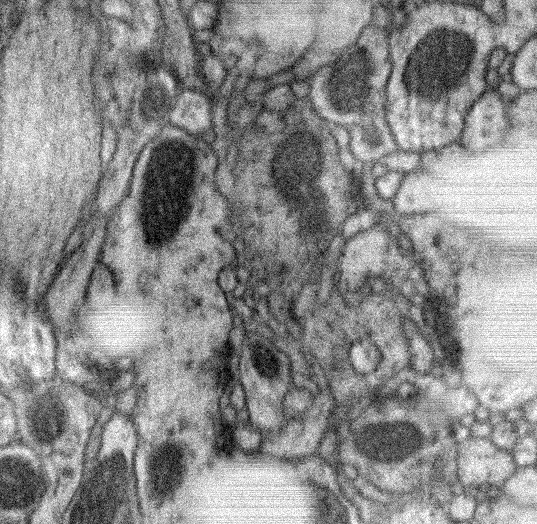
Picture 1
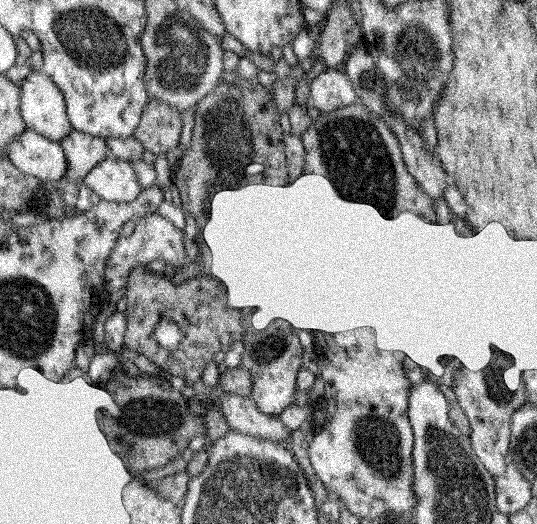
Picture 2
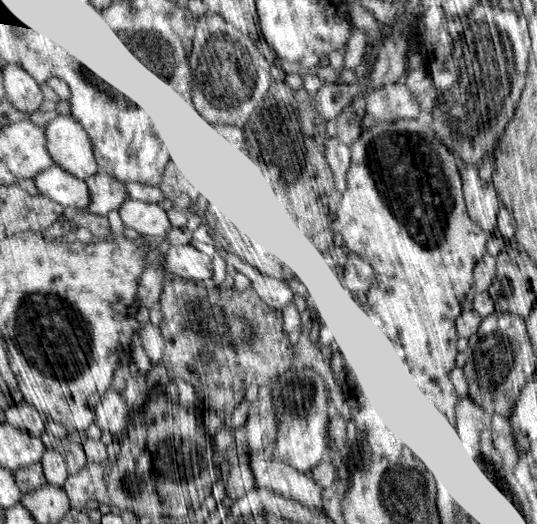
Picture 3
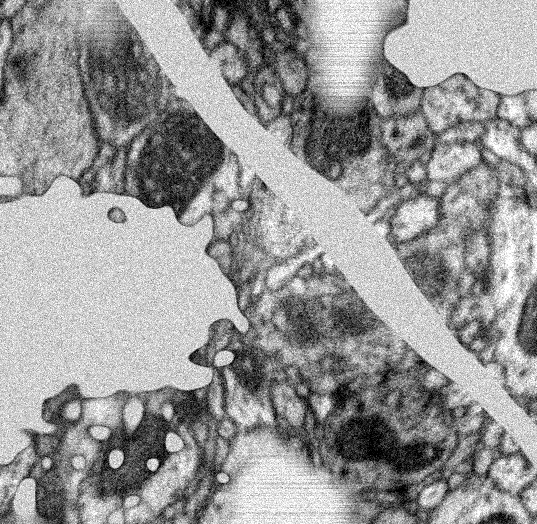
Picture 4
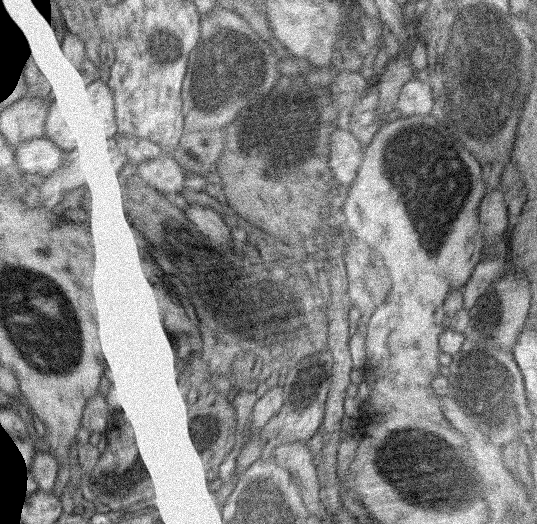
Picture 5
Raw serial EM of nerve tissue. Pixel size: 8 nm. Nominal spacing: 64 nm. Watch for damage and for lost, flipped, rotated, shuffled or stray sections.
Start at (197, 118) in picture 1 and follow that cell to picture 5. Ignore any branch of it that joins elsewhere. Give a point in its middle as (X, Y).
(417, 99)

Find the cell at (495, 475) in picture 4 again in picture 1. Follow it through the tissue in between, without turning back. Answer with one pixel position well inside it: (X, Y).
(527, 486)

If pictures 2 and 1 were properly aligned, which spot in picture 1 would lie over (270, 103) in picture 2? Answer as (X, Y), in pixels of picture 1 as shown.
(252, 124)

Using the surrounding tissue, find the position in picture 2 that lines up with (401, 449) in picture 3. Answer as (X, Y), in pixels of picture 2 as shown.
(374, 400)

